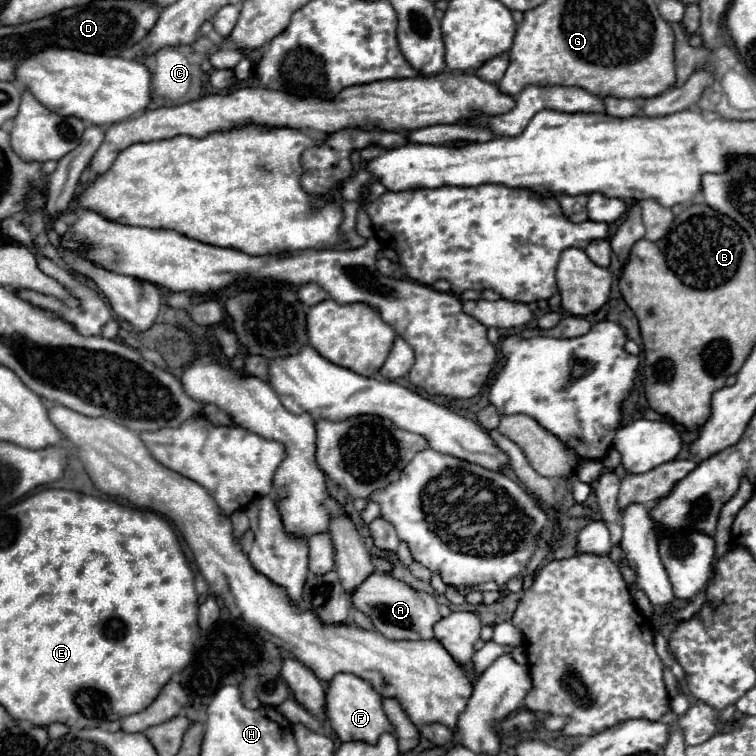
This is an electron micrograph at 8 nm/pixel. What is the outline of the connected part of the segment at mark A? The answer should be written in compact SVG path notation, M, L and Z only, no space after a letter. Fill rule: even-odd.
M372 572L372 576L368 576L368 580L364 580L364 584L356 588L356 592L352 592L350 604L358 612L368 614L374 628L390 640L430 640L434 636L434 624L442 618L434 596L418 592L410 588L406 582L380 572Z

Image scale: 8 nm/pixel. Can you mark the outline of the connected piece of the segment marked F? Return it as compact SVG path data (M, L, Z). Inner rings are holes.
M336 674L328 686L326 694L326 712L332 728L336 730L342 742L360 740L366 744L376 744L378 738L386 732L392 732L392 724L388 724L388 716L384 716L382 696L362 678L354 674Z

